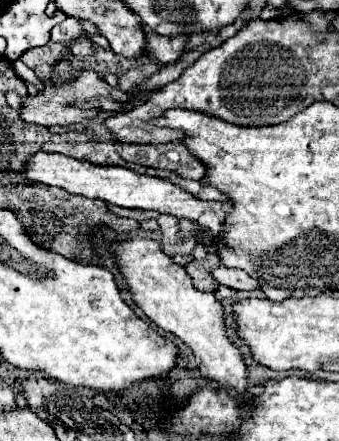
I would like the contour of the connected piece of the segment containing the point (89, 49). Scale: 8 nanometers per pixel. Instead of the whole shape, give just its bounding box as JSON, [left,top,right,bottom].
[68,38,96,56]

